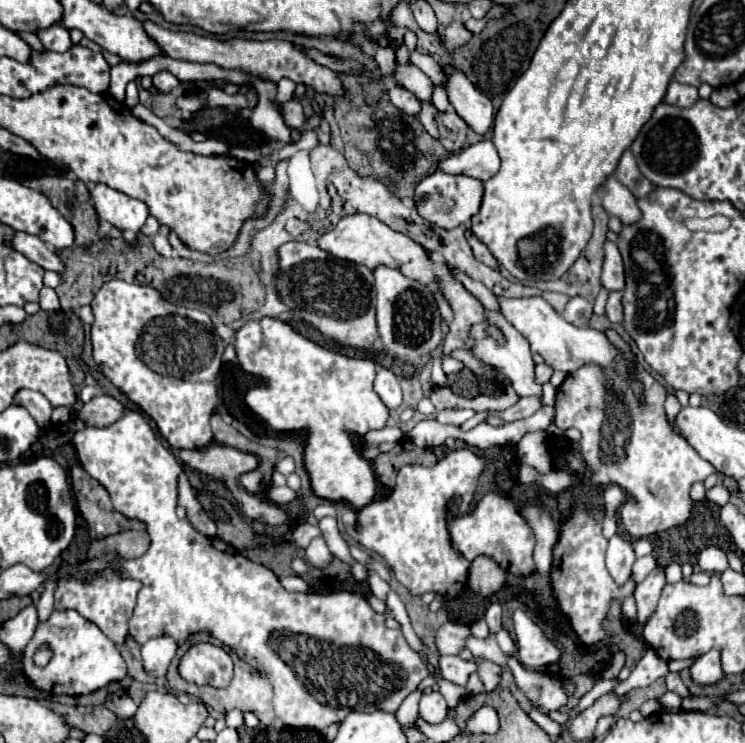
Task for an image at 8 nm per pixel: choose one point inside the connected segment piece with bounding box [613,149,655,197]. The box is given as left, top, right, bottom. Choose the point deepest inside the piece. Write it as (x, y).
(627, 173)

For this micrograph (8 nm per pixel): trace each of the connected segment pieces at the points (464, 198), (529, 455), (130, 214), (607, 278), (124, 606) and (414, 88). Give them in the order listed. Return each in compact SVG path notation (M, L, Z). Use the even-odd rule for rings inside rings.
M435 171L427 175L415 187L415 195L413 195L417 213L429 223L443 229L455 229L465 221L469 221L479 211L481 199L483 199L483 183L479 179L471 179L467 175L447 175L443 171Z
M535 431L535 433L525 433L523 439L517 443L517 457L533 467L537 473L545 475L553 471L551 455L547 449L547 433L545 431Z
M103 183L95 185L91 191L95 211L101 219L109 221L121 231L139 231L149 215L149 209L143 201L131 199L121 191L115 191Z
M605 241L605 259L603 259L603 273L601 283L609 291L621 291L625 287L625 275L623 275L623 261L619 255L619 249L613 241Z
M105 555L103 559L85 561L83 567L95 573L93 581L77 581L77 579L59 581L55 589L55 609L75 609L85 619L93 621L113 643L123 645L127 637L127 621L135 607L135 599L141 583L133 579L121 579L119 575L115 575L111 571L111 563L115 559L117 559L115 555Z
M397 63L393 75L391 75L391 77L381 75L381 79L383 79L383 81L391 79L391 81L395 81L397 85L409 89L411 93L415 93L415 95L419 97L419 101L427 101L427 103L433 101L431 97L433 97L435 85L431 83L431 79L429 79L421 69L417 69L417 67L411 65L411 63L407 63L407 65L399 65L399 63Z

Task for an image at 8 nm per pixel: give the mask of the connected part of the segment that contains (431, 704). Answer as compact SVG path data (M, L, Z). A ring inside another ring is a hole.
M435 691L423 695L421 705L419 705L419 715L427 723L441 723L447 715L447 703L445 703L443 695L435 693Z

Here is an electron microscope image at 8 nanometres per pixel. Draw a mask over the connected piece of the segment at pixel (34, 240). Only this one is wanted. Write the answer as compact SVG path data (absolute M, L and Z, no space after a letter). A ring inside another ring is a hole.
M13 231L13 237L9 241L9 245L19 251L21 255L25 255L27 259L31 259L33 263L37 263L43 269L61 273L63 271L63 263L61 259L55 255L53 249L49 249L39 237L23 233L23 231Z

